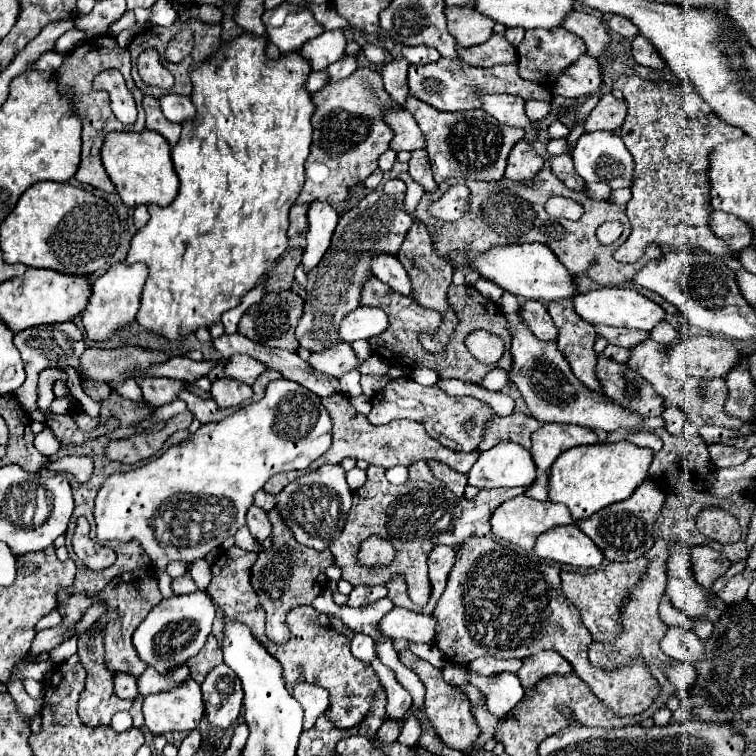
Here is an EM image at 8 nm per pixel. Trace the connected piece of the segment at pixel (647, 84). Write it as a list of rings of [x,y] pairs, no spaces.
[[[621,76],[619,80],[615,80],[613,82],[613,88],[617,88],[617,90],[621,90],[623,92],[623,96],[625,96],[625,102],[627,102],[627,116],[625,116],[625,122],[623,122],[623,126],[621,126],[621,130],[619,130],[619,134],[621,134],[621,138],[623,138],[623,142],[625,142],[625,146],[629,148],[629,152],[633,154],[633,160],[635,160],[635,178],[633,178],[633,188],[631,188],[631,192],[633,192],[633,198],[627,202],[627,218],[631,220],[631,226],[633,226],[633,232],[631,232],[631,236],[627,238],[627,242],[613,254],[613,258],[617,258],[617,260],[621,260],[621,262],[635,262],[635,260],[639,260],[641,256],[643,256],[643,252],[645,252],[645,248],[647,248],[647,244],[651,244],[651,242],[655,242],[655,244],[669,244],[669,246],[685,246],[685,244],[695,244],[695,246],[699,246],[701,250],[705,250],[705,252],[709,252],[709,254],[727,254],[727,256],[733,256],[733,254],[729,254],[729,250],[727,250],[727,246],[717,238],[717,236],[713,236],[711,234],[711,230],[709,230],[709,214],[713,212],[713,208],[711,208],[711,198],[709,198],[709,176],[707,176],[707,172],[709,172],[709,156],[711,156],[711,152],[715,150],[715,146],[717,144],[721,144],[721,142],[725,142],[725,140],[735,140],[735,138],[741,138],[743,136],[743,130],[741,128],[737,128],[737,126],[731,126],[731,124],[727,124],[727,122],[723,122],[713,110],[711,110],[711,106],[697,94],[697,90],[695,90],[695,86],[689,82],[689,80],[685,80],[683,84],[677,84],[677,86],[673,86],[673,84],[669,84],[669,82],[653,82],[653,80],[643,80],[643,78],[639,78],[639,76]]]

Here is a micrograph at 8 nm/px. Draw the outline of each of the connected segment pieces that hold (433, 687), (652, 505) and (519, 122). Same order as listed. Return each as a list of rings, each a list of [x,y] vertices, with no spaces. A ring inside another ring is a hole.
[[[403,650],[399,654],[399,660],[411,668],[419,678],[421,682],[425,684],[427,688],[427,694],[425,694],[425,706],[423,706],[423,712],[427,716],[427,720],[431,722],[435,734],[441,738],[443,744],[447,744],[449,748],[455,748],[455,750],[461,750],[465,752],[479,736],[479,726],[475,724],[475,718],[469,710],[469,698],[463,694],[463,690],[447,684],[443,678],[441,678],[441,670],[437,670],[435,666],[431,666],[429,662],[417,658],[413,652],[409,650]]]
[[[645,480],[633,494],[631,498],[623,502],[615,502],[597,514],[593,518],[585,518],[579,528],[599,546],[599,550],[605,554],[607,560],[611,562],[629,562],[639,556],[643,556],[651,546],[653,546],[653,522],[655,514],[661,510],[663,502],[667,498],[665,486],[657,484],[655,480]]]
[[[479,94],[479,100],[483,102],[483,108],[487,114],[497,118],[499,122],[507,126],[517,126],[525,130],[524,140],[533,142],[538,136],[537,130],[529,118],[525,116],[525,100],[519,96],[511,94],[501,94],[501,96],[489,96],[489,94]]]

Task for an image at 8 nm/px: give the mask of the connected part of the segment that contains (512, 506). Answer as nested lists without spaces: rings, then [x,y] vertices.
[[[525,494],[507,500],[501,504],[493,516],[491,516],[491,530],[497,538],[503,538],[511,544],[517,544],[521,548],[531,550],[535,546],[535,540],[539,534],[555,528],[555,526],[567,526],[567,524],[577,524],[565,504],[553,504],[553,502],[537,502],[533,498],[527,498]]]

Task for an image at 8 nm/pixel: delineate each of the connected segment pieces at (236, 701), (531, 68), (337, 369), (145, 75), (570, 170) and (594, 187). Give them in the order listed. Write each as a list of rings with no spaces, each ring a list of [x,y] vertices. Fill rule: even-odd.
[[[219,664],[201,686],[209,724],[223,730],[237,724],[243,706],[243,688],[237,674],[227,664]]]
[[[537,28],[537,30],[527,30],[525,38],[521,40],[521,44],[517,46],[517,66],[519,66],[519,76],[525,80],[533,80],[539,82],[545,88],[551,88],[551,84],[555,82],[557,74],[561,70],[565,70],[571,62],[575,62],[581,54],[585,54],[585,44],[569,34],[565,28]]]
[[[343,342],[343,344],[335,344],[335,346],[331,346],[327,350],[321,350],[321,352],[311,352],[307,364],[313,370],[319,370],[323,374],[339,378],[345,372],[357,368],[359,360],[357,360],[353,348]]]
[[[145,50],[137,59],[137,68],[145,84],[155,84],[161,88],[173,86],[173,76],[163,68],[157,50]]]
[[[569,154],[551,156],[551,158],[549,158],[549,164],[551,164],[553,174],[555,174],[567,188],[573,188],[573,190],[583,190],[583,188],[585,188],[585,182],[583,182],[583,180],[579,178],[579,174],[575,172],[573,160],[571,160]]]
[[[593,182],[593,184],[587,184],[585,192],[589,194],[589,198],[595,198],[595,200],[609,200],[611,188],[605,186],[605,182]]]

